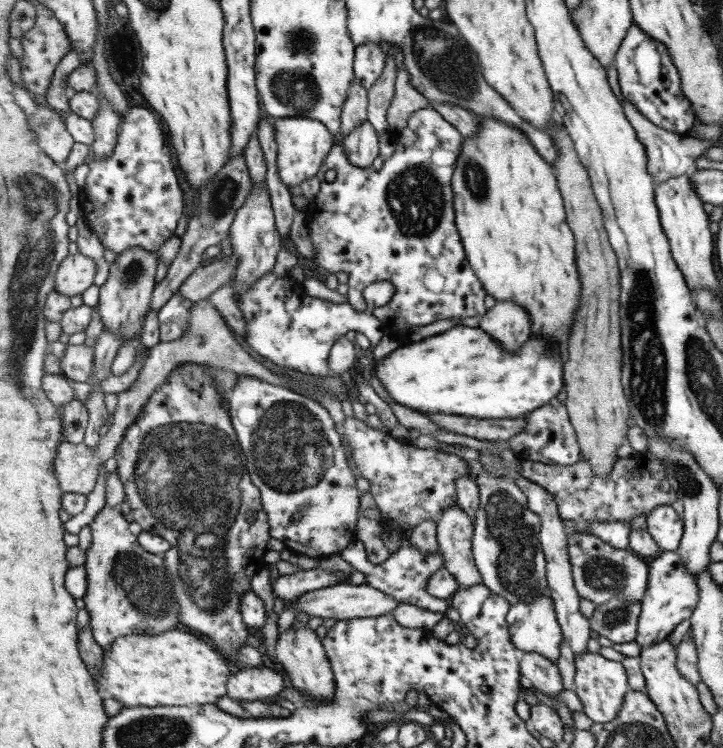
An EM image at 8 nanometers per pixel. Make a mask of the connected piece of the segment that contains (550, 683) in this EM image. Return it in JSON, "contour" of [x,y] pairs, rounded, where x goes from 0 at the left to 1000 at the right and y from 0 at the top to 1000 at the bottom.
{"contour":[[[743,873],[719,874],[721,902],[732,908],[739,920],[757,929],[765,941],[769,943],[770,952],[775,953],[780,963],[784,977],[795,976],[795,968],[790,955],[795,953],[781,945],[773,934],[773,928],[781,922],[779,920],[779,906],[770,893],[770,886],[762,886],[757,878],[748,878]]]}

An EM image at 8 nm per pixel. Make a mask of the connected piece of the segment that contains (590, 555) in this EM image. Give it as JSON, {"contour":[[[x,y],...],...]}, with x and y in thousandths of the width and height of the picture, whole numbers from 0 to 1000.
{"contour":[[[799,711],[786,719],[790,767],[798,775],[798,791],[805,801],[828,807],[844,805],[852,797],[873,805],[889,803],[898,781],[898,749],[871,734],[851,733],[817,711]]]}

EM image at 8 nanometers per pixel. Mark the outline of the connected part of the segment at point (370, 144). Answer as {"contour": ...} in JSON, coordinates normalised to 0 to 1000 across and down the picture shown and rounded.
{"contour":[[[510,160],[472,189],[483,215],[495,225],[516,223],[516,217],[524,210],[524,180]]]}

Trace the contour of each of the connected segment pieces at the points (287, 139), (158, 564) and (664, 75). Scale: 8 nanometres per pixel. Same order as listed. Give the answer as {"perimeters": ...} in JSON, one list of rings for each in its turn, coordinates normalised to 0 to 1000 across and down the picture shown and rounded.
{"perimeters":[[[[391,156],[382,159],[382,187],[386,201],[383,219],[386,219],[386,237],[397,250],[409,255],[422,242],[440,237],[443,226],[448,223],[450,214],[461,198],[465,197],[467,180],[458,176],[448,162],[437,156]]],[[[148,674],[124,703],[130,721],[119,737],[122,790],[116,801],[129,852],[145,869],[154,866],[165,850],[214,850],[242,842],[250,834],[228,741],[210,739],[196,731],[192,717],[178,709],[180,697],[181,691],[170,689],[165,679]]],[[[876,31],[853,71],[851,88],[860,128],[871,134],[880,146],[903,166],[925,176],[949,179],[963,163],[957,135],[947,128],[941,95],[931,86],[924,64],[898,48],[884,32]]]]}

